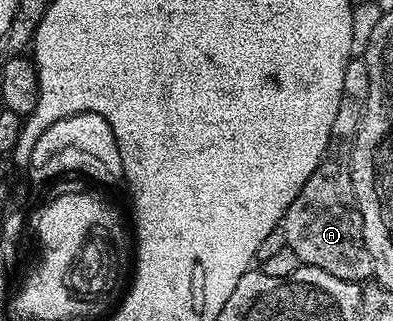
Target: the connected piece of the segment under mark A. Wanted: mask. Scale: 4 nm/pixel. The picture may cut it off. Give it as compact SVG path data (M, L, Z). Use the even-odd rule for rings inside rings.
M350 58L347 70L343 70L343 96L339 102L339 111L335 113L335 122L331 126L331 138L327 138L327 150L321 155L319 166L303 182L303 190L295 194L295 202L287 206L285 216L281 219L280 228L285 235L285 246L291 249L298 261L306 268L318 268L327 274L335 274L335 278L343 278L352 284L361 284L373 276L371 254L367 250L367 242L363 238L363 222L357 209L357 199L353 189L351 170L353 169L353 151L355 138L361 125L361 109L359 102L365 101L369 93L369 75L364 59Z

